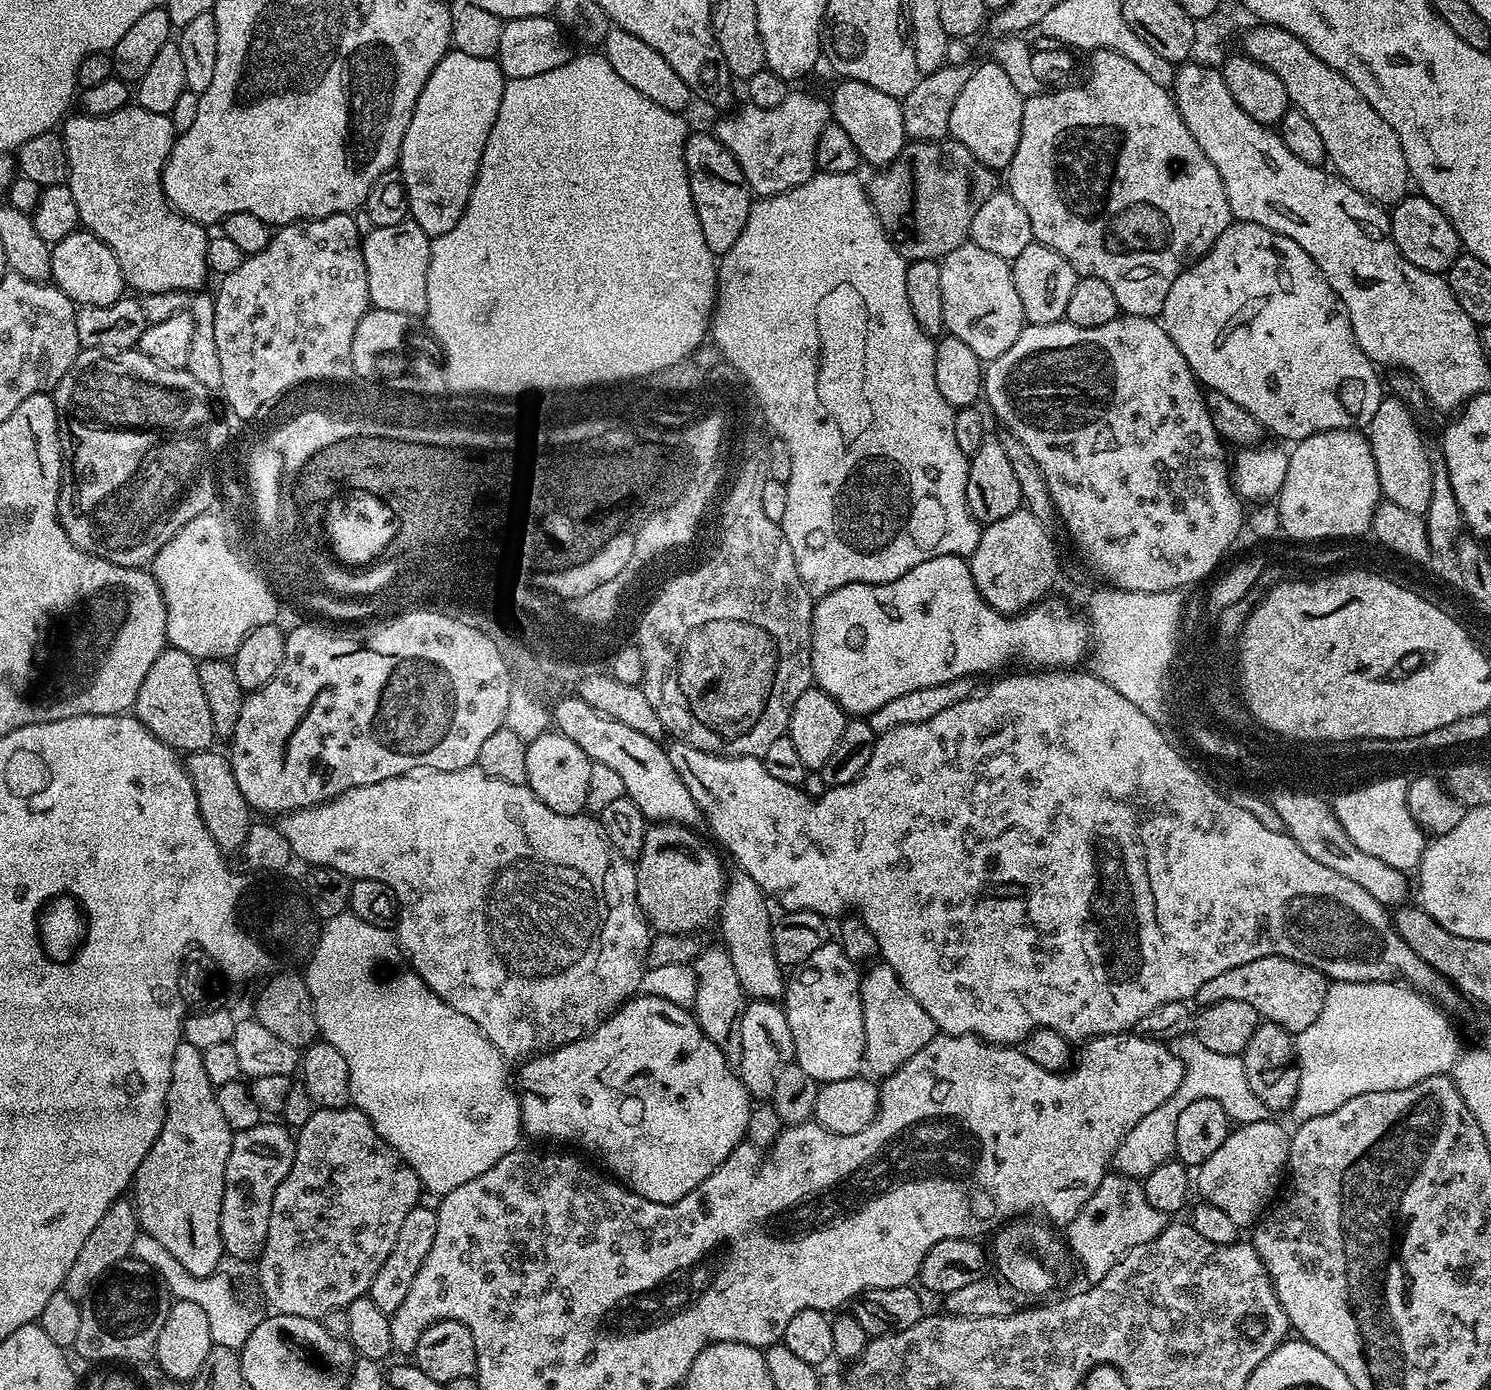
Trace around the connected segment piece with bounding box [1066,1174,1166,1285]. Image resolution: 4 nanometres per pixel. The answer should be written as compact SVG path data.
M1109 1174L1102 1178L1102 1186L1098 1186L1098 1190L1094 1190L1090 1202L1086 1202L1086 1206L1082 1206L1082 1210L1078 1210L1078 1214L1067 1224L1068 1240L1066 1236L1066 1244L1070 1252L1076 1255L1077 1262L1084 1267L1084 1276L1088 1279L1087 1283L1093 1285L1102 1278L1106 1278L1106 1274L1112 1267L1130 1250L1134 1250L1134 1246L1142 1246L1146 1242L1158 1238L1158 1234L1162 1234L1165 1226L1165 1213L1154 1210L1154 1206L1150 1206L1150 1202L1146 1202L1144 1185L1139 1179Z

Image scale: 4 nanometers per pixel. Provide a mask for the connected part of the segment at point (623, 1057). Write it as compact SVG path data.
M637 994L625 1004L621 1004L611 1016L605 1016L604 1021L587 1036L564 1044L560 1048L553 1048L550 1052L541 1052L525 1059L519 1068L518 1095L523 1131L527 1135L529 1132L532 1136L549 1136L552 1140L565 1140L568 1144L577 1144L578 1147L593 1152L605 1164L603 1167L625 1188L632 1189L633 1192L650 1202L673 1204L686 1198L686 1194L690 1194L690 1190L694 1190L699 1184L706 1182L706 1178L710 1178L710 1174L714 1174L714 1170L718 1170L718 1166L722 1166L722 1162L726 1162L726 1158L730 1158L732 1151L746 1140L748 1119L752 1116L753 1105L750 1103L744 1083L734 1071L733 1065L729 1064L728 1059L720 1053L718 1046L714 1046L714 1042L710 1042L710 1038L706 1038L695 1015L685 1005L675 1004L666 998Z

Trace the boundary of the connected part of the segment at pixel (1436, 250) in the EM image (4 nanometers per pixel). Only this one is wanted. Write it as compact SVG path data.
M1409 194L1395 205L1390 212L1390 223L1391 240L1406 259L1422 270L1447 273L1448 267L1462 255L1462 241L1458 238L1456 226L1449 222L1447 211L1434 206L1434 202L1422 194Z

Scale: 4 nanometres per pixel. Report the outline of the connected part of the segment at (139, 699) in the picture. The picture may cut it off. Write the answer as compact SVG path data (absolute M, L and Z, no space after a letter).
M165 647L158 654L154 666L142 678L142 686L136 691L134 715L164 744L189 754L206 751L217 739L214 722L210 722L210 708L206 706L206 694L202 694L202 682L198 682L198 661L186 654L186 650Z

